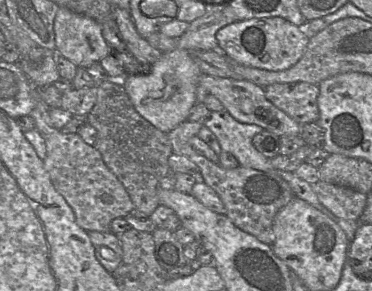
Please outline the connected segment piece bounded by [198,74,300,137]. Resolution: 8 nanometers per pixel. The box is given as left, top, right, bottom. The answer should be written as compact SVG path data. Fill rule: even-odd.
M202 74L198 85L203 86L209 94L215 96L222 103L224 109L238 122L258 125L279 137L300 135L300 124L274 106L266 98L264 88L253 82Z

